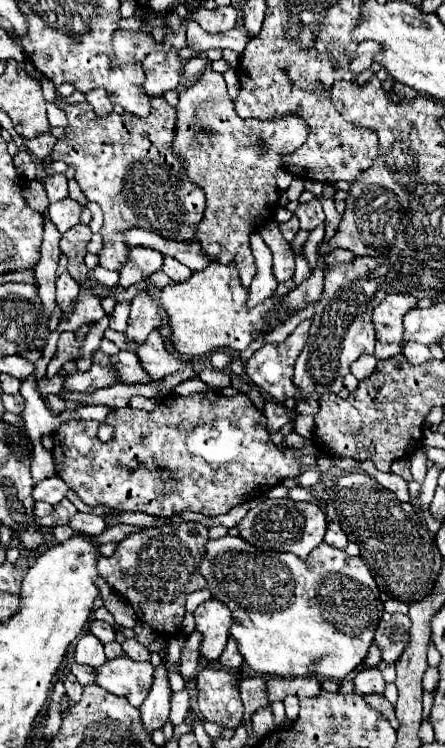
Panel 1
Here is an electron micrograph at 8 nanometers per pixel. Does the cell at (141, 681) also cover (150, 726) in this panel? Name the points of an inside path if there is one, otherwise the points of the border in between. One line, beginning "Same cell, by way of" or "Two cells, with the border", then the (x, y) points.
Two cells, with the border (139, 709), (141, 707), (141, 704), (145, 702), (146, 697), (149, 695), (151, 686), (153, 685), (154, 669)

